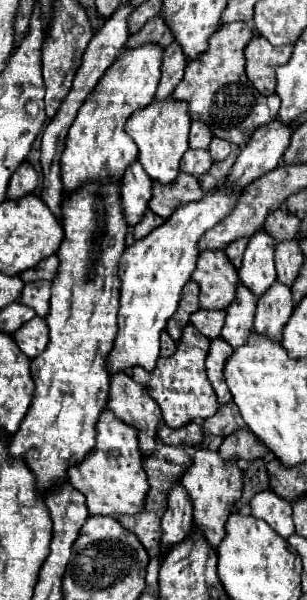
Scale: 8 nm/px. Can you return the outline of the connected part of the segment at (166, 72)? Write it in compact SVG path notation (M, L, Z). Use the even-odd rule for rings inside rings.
M169 45L163 51L163 63L161 63L161 81L155 93L157 101L165 101L171 97L173 89L177 87L177 83L183 79L183 69L187 65L187 59L183 57L183 51L179 49L179 45Z

